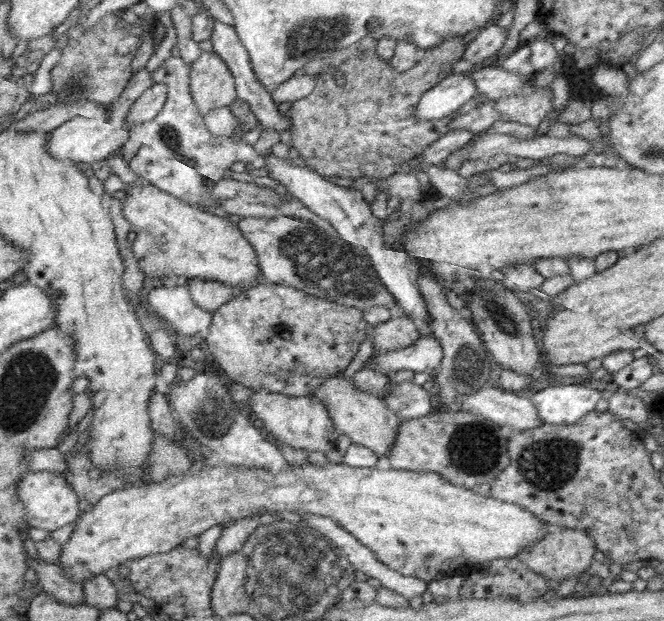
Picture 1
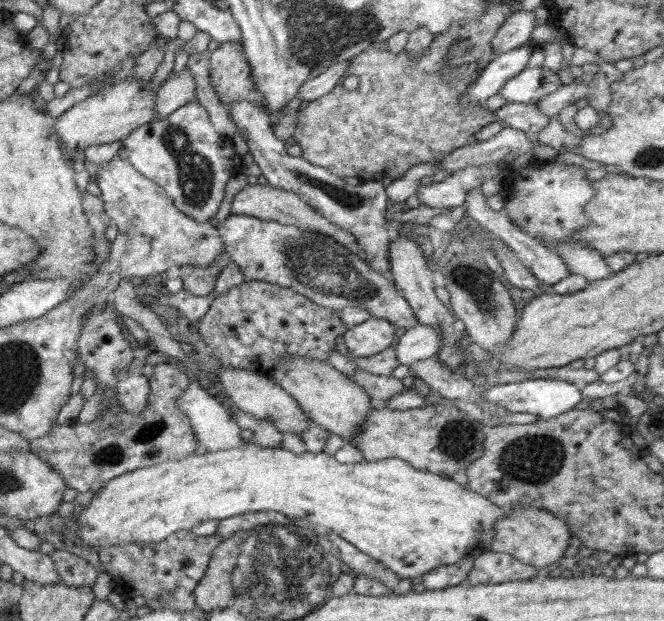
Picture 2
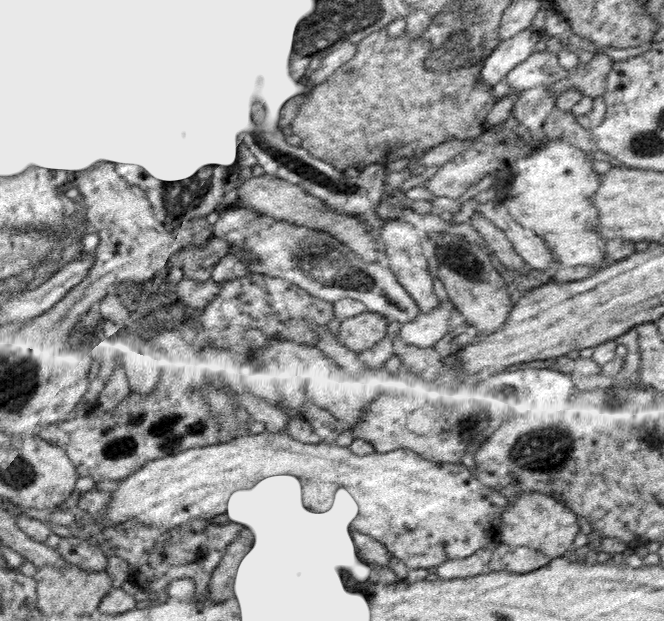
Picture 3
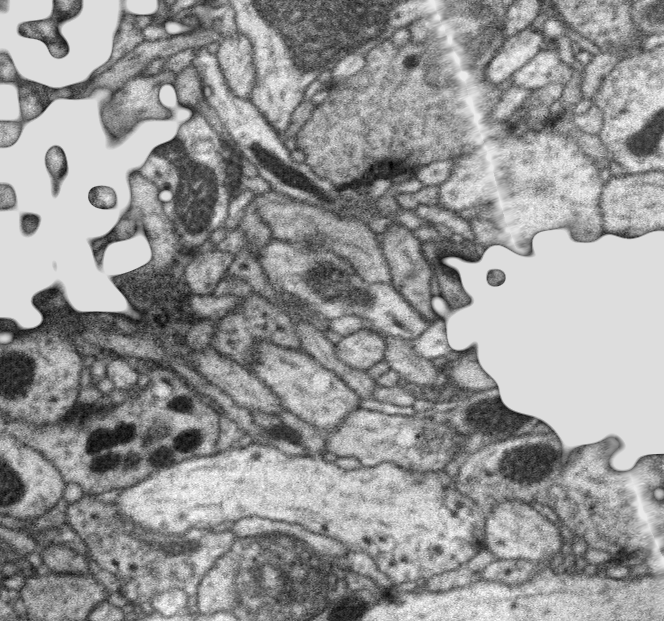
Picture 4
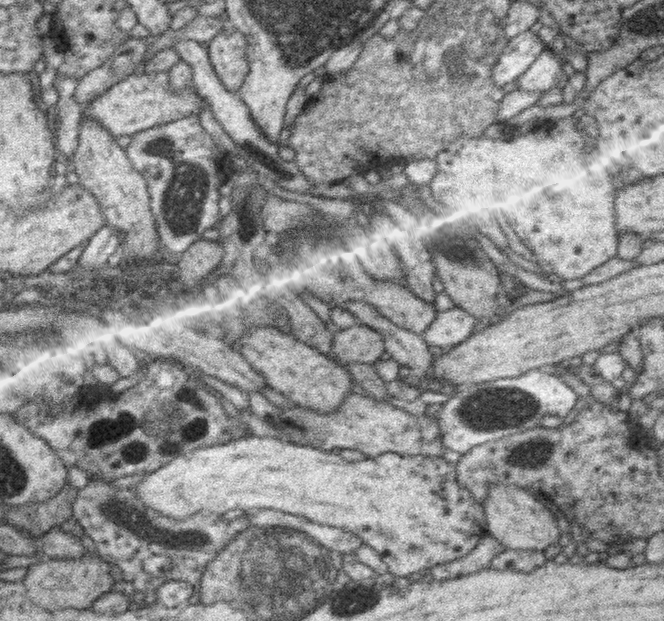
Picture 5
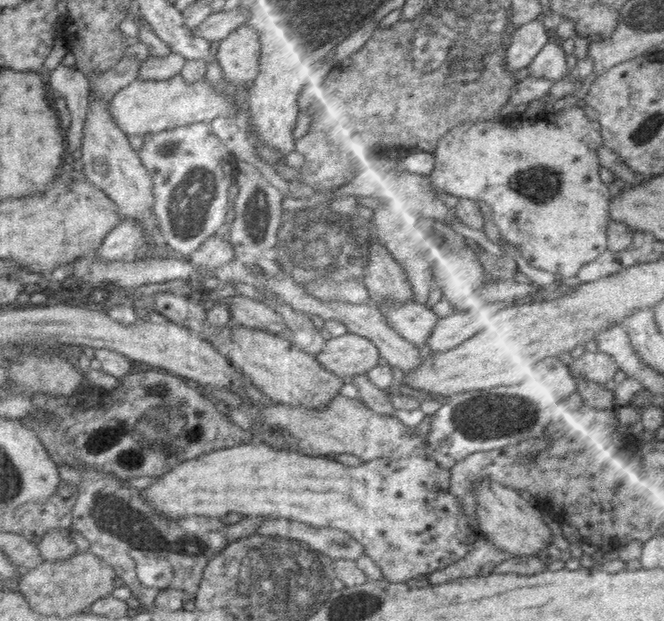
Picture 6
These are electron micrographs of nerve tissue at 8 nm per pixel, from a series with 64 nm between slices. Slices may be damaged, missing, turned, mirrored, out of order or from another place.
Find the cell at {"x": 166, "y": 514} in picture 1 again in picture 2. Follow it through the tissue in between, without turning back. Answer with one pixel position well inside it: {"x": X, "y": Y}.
{"x": 411, "y": 521}

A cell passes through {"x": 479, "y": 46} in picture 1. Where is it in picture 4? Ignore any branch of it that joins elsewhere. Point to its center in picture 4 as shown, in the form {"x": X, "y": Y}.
{"x": 524, "y": 10}

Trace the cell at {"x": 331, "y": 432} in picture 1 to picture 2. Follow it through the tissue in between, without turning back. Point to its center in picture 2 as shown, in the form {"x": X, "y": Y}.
{"x": 256, "y": 394}

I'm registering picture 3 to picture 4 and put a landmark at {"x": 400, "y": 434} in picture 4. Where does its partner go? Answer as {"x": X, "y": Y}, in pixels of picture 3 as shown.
{"x": 412, "y": 420}

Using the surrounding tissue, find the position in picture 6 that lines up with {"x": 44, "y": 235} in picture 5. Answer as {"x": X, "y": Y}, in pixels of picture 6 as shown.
{"x": 54, "y": 236}

